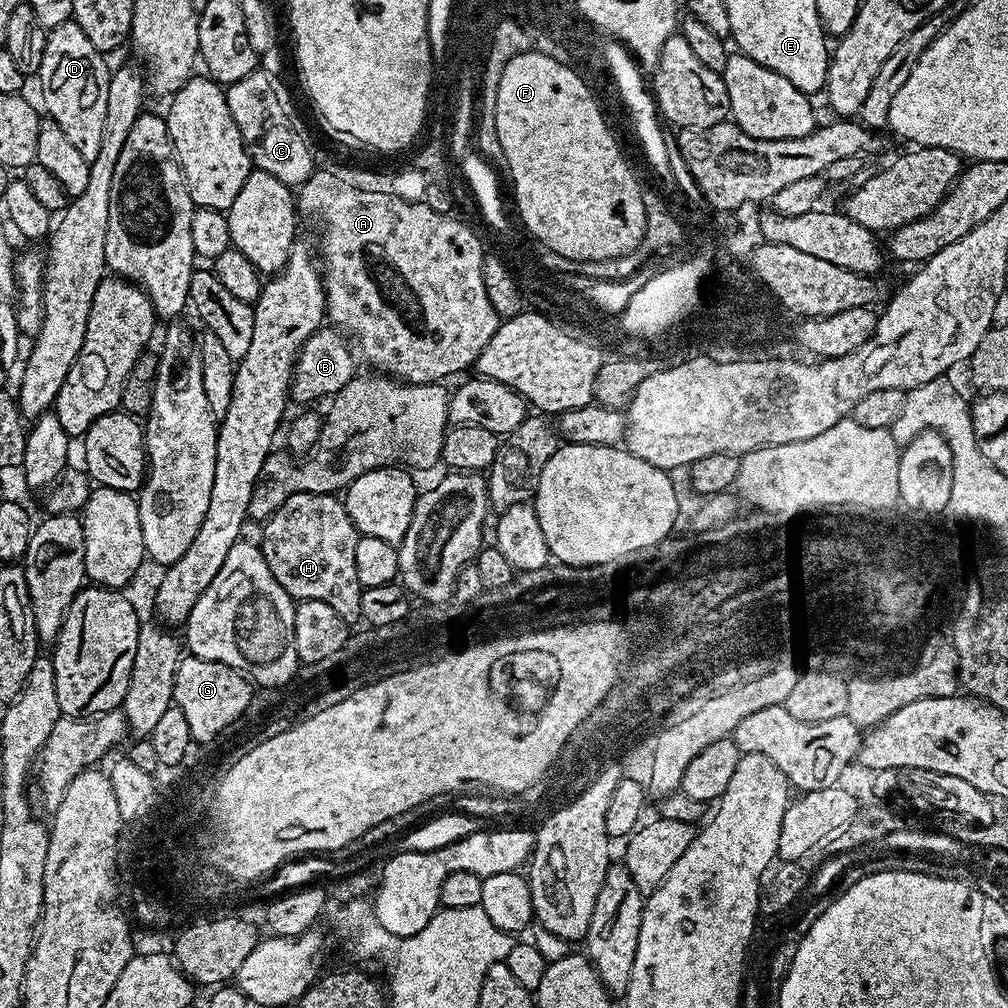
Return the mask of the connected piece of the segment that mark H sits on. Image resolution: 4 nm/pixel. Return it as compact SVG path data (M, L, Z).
M331 493L291 495L264 525L261 552L274 578L296 601L325 601L345 624L359 623L363 588L355 569L359 532L343 501Z

